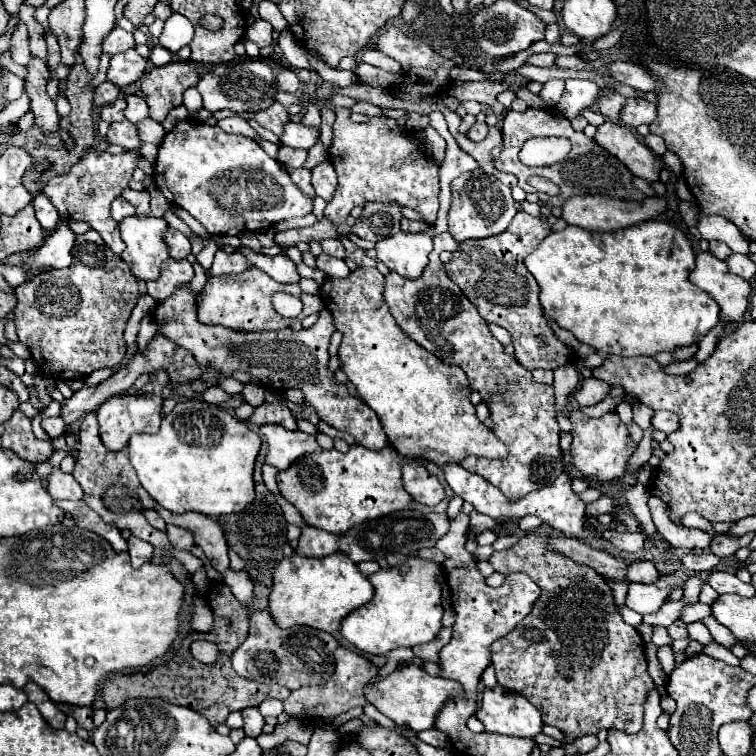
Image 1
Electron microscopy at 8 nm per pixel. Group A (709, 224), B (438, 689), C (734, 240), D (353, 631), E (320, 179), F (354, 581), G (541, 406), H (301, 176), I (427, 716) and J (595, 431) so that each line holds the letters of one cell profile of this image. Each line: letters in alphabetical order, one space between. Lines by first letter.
A C
B I
D
E
F
G
H
J

